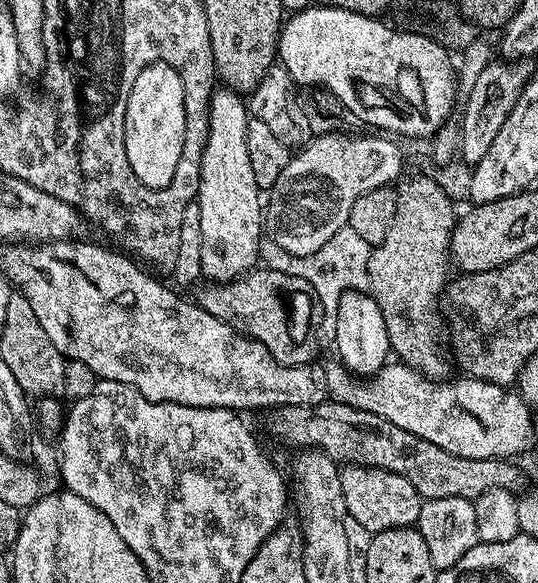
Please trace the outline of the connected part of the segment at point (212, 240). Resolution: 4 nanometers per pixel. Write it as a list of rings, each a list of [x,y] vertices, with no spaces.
[[[218,89],[211,94],[210,124],[204,132],[206,144],[200,160],[196,202],[200,209],[202,273],[214,283],[232,282],[250,271],[260,259],[260,244],[264,238],[264,199],[258,196],[261,195],[260,188],[252,173],[252,161],[248,161],[246,138],[250,120],[247,104],[239,92]]]

